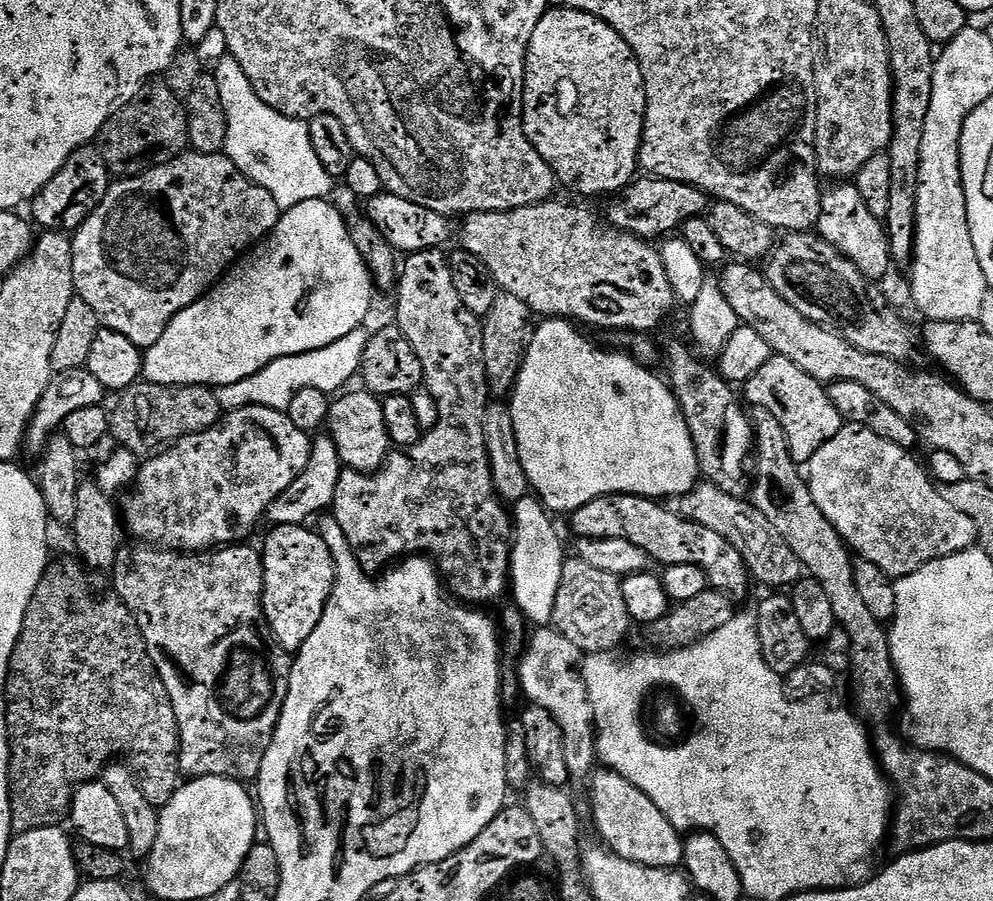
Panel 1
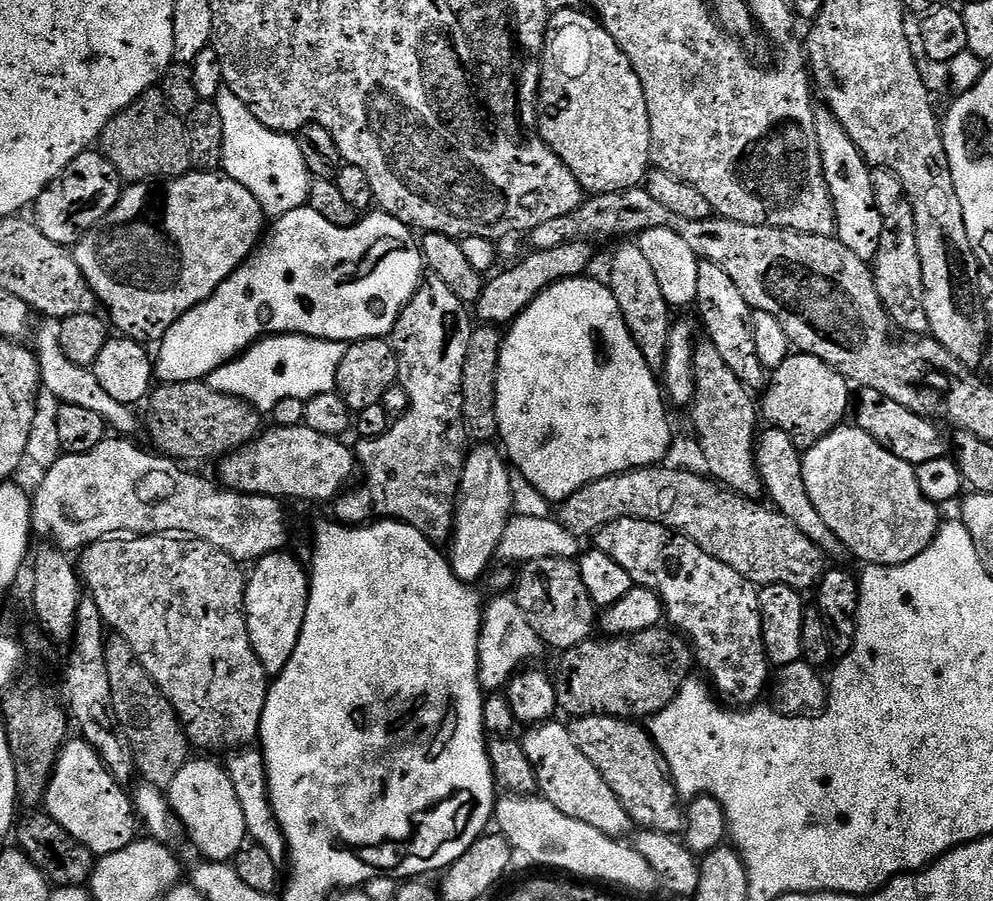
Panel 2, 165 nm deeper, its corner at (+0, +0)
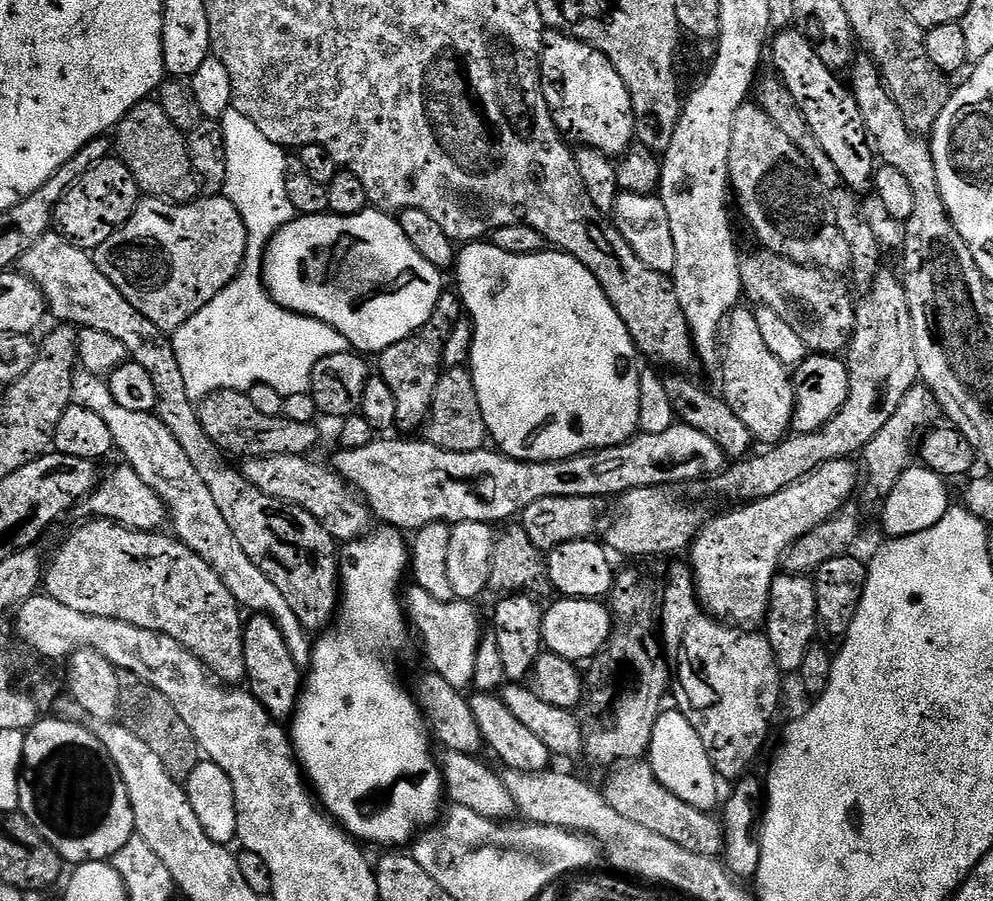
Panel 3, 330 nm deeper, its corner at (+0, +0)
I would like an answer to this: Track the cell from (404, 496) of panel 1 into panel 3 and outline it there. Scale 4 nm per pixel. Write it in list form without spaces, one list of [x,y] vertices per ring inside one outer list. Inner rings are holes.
[[[451,291],[440,293],[440,301],[432,315],[417,332],[402,338],[402,342],[394,342],[385,352],[379,353],[380,368],[378,374],[390,386],[396,403],[396,428],[401,433],[412,434],[421,427],[428,418],[428,411],[432,409],[432,398],[436,383],[442,375],[442,361],[444,359],[444,343],[451,334],[451,330],[462,319],[462,305]]]

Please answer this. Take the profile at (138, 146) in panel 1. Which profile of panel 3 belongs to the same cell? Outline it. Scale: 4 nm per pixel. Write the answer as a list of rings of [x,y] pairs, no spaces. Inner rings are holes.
[[[152,98],[144,100],[141,104],[135,104],[129,112],[120,120],[114,129],[114,152],[115,155],[126,166],[126,170],[130,170],[130,174],[134,174],[134,182],[139,186],[141,193],[145,197],[153,200],[166,200],[169,204],[191,204],[193,200],[201,195],[200,179],[194,174],[194,170],[190,166],[190,158],[188,157],[188,141],[185,133],[178,130],[178,126],[174,126],[174,122],[170,122],[170,118],[166,118],[166,110],[162,110],[162,106]]]

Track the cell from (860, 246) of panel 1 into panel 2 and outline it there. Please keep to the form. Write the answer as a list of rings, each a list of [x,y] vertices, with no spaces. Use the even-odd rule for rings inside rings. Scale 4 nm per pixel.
[[[820,106],[816,108],[816,133],[822,158],[822,170],[828,183],[828,193],[834,206],[836,219],[836,239],[858,254],[865,262],[870,262],[878,254],[878,241],[882,239],[882,222],[884,216],[874,202],[874,182],[872,168],[864,155],[850,142],[850,134],[842,130],[842,124],[830,109]]]

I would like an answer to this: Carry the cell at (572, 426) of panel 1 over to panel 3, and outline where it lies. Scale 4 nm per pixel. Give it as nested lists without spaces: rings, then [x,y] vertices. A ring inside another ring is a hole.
[[[468,242],[456,253],[455,272],[456,280],[460,283],[458,299],[472,327],[470,357],[472,386],[476,391],[478,406],[488,427],[491,443],[496,443],[493,445],[499,451],[515,460],[529,460],[530,462],[565,460],[583,452],[592,452],[595,448],[609,448],[624,444],[637,435],[640,368],[638,363],[636,364],[636,360],[638,361],[636,344],[626,330],[626,322],[618,318],[618,310],[614,310],[610,298],[606,298],[604,288],[598,282],[598,278],[594,278],[594,274],[590,274],[590,270],[586,270],[582,262],[578,262],[573,256],[568,256],[559,250],[545,250],[529,256],[519,256],[506,254],[506,250],[498,250],[498,246],[494,246],[491,242]]]

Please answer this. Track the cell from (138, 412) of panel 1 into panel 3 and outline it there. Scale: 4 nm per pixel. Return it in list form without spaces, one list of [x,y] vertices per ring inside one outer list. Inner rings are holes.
[[[234,388],[211,392],[209,396],[203,397],[199,401],[198,411],[202,430],[229,457],[302,456],[311,453],[311,448],[316,444],[315,423],[290,422],[282,414],[258,414],[258,410],[250,406],[247,395]]]

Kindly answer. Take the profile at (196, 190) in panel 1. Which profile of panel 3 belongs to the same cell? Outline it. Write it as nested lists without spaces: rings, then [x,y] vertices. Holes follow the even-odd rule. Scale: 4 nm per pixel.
[[[223,194],[201,195],[191,204],[169,204],[166,200],[144,198],[136,205],[132,217],[94,250],[94,259],[98,270],[114,282],[118,294],[122,294],[138,314],[150,318],[161,332],[171,334],[194,318],[202,306],[210,303],[238,275],[247,245],[244,223],[240,221],[236,207]]]

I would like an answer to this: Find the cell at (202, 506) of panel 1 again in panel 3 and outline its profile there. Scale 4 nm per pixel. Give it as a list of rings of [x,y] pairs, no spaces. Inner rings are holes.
[[[679,422],[670,430],[662,430],[662,434],[637,434],[618,446],[546,462],[515,460],[499,450],[447,452],[423,439],[388,439],[392,438],[374,438],[361,449],[337,451],[330,464],[359,493],[381,525],[397,530],[462,522],[496,526],[499,520],[519,517],[538,498],[618,498],[623,492],[639,488],[704,482],[726,467],[718,442],[702,434],[702,430]]]

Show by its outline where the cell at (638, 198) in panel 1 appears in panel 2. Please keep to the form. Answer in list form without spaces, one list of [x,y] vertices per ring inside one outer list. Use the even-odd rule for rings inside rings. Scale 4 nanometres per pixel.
[[[576,241],[574,243],[566,243],[562,246],[554,247],[553,250],[531,251],[531,255],[526,257],[522,262],[496,275],[493,279],[491,277],[485,283],[483,292],[474,305],[475,317],[478,320],[480,318],[481,320],[479,321],[488,326],[504,326],[512,323],[512,321],[527,308],[533,298],[540,295],[540,293],[550,285],[556,284],[558,281],[583,275],[592,260],[592,246],[589,241]]]

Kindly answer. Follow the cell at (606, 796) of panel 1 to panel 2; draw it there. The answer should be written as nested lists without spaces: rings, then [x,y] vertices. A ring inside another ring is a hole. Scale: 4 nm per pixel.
[[[545,722],[529,727],[522,736],[522,745],[526,758],[536,767],[536,786],[539,795],[562,814],[570,818],[578,818],[578,822],[586,822],[586,826],[594,826],[602,834],[613,838],[624,838],[630,829],[627,810],[620,804],[620,799],[610,790],[610,786],[602,778],[602,774],[578,750],[572,741],[572,733],[557,722]]]

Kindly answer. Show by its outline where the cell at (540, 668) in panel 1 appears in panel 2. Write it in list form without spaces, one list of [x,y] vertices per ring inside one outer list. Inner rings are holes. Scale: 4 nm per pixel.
[[[496,594],[492,601],[487,601],[482,612],[482,623],[480,625],[480,641],[478,642],[478,662],[480,663],[480,687],[485,690],[500,690],[507,685],[508,681],[521,671],[529,662],[536,662],[540,655],[546,652],[544,639],[537,634],[534,626],[522,614],[520,607],[516,605],[515,599],[508,594]]]

